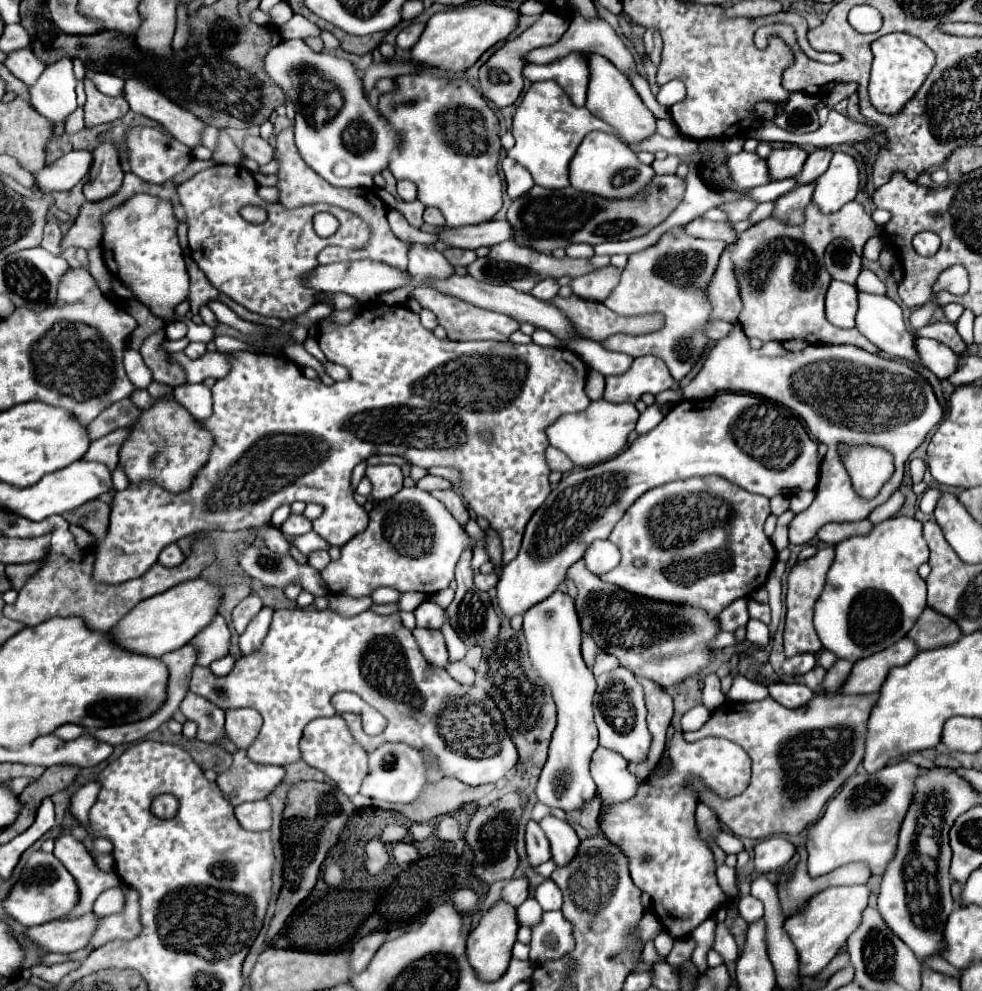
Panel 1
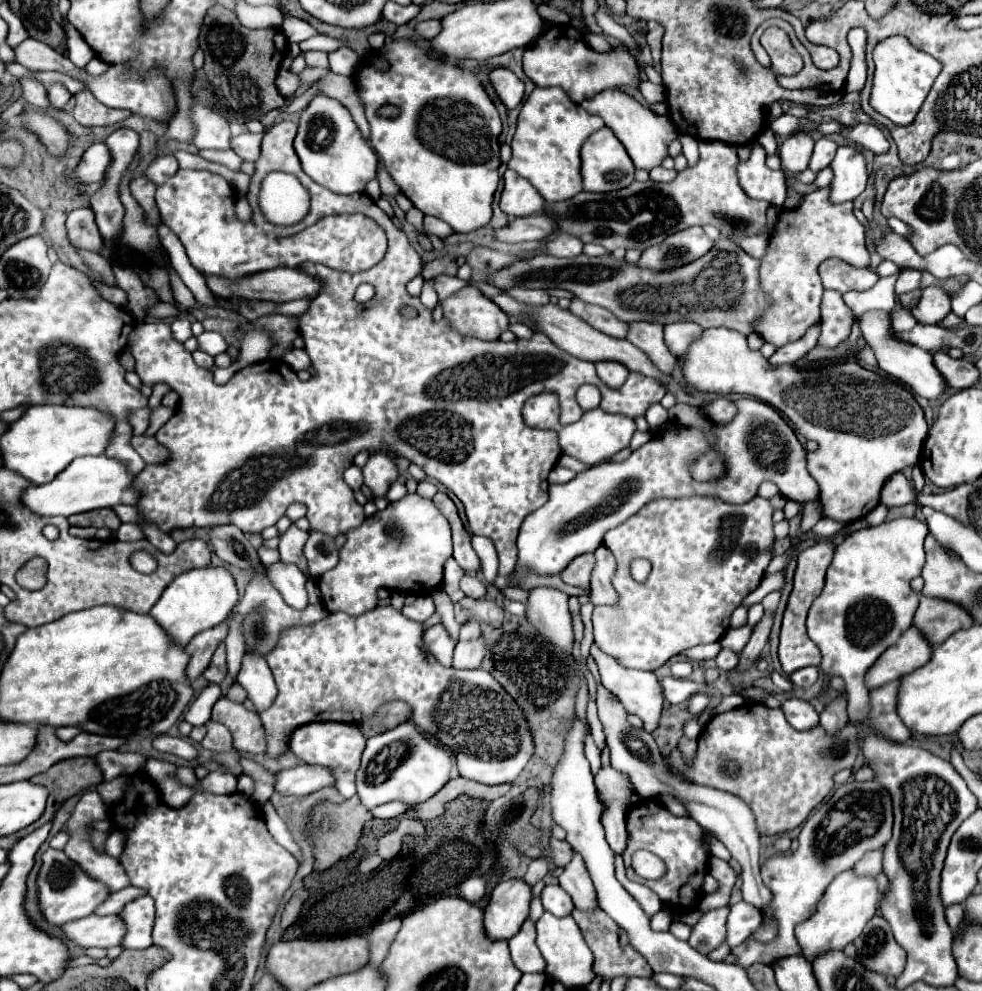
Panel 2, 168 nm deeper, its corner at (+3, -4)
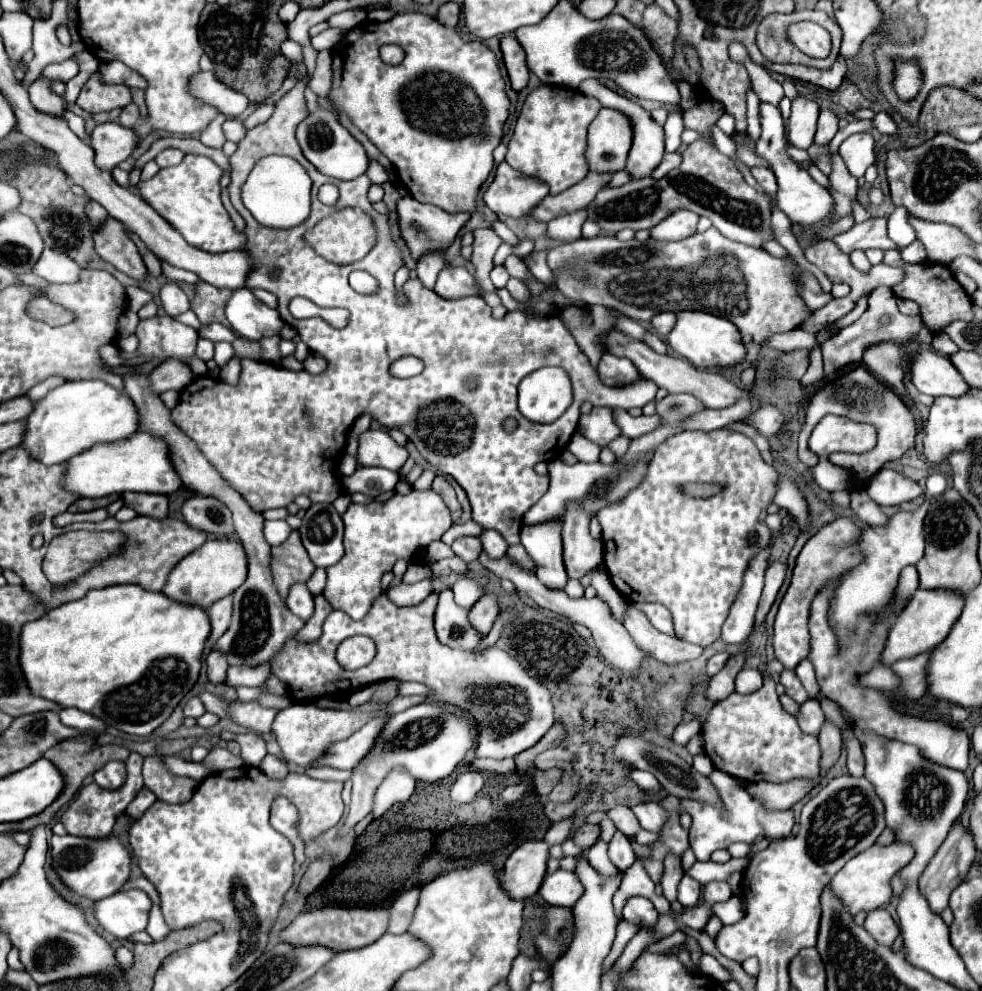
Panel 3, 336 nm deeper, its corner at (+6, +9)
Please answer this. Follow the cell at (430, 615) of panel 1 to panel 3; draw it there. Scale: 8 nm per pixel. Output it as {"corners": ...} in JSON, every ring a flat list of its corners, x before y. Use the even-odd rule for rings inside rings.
{"corners":[[422,580,416,584,400,582,398,586,392,586,386,590,386,596,398,606,414,606,414,604,426,600,430,594,432,594,432,582,430,580]]}

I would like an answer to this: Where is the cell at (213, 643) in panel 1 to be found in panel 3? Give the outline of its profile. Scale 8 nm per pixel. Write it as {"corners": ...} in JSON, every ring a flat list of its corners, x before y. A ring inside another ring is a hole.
{"corners":[[212,650,206,658,208,664,208,678,214,684,220,684,226,680,226,670,228,670,228,660,224,660,224,652,216,652]]}

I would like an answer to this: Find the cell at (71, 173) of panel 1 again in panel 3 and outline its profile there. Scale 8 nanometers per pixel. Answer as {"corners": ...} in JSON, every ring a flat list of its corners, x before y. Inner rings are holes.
{"corners":[[116,122,98,124,90,134,90,146,96,152,96,166,104,170,112,170,120,162,124,162,136,148,136,144,138,142,134,130,122,128]]}

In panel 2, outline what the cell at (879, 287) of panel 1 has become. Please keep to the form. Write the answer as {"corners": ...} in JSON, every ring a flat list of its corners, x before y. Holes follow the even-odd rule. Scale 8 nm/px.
{"corners":[[901,271,895,275,881,279,873,289,869,291,849,291,843,295,843,301,847,307,853,309,857,317,867,311,885,311,891,313,895,307,895,283]]}

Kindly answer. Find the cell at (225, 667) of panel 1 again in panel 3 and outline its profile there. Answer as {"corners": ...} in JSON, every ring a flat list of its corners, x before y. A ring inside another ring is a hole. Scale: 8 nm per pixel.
{"corners":[[198,696,190,698,190,700,186,702,186,706,184,706,184,716,198,718,198,716,202,716,204,712,206,712,206,708,204,708,204,704,202,704,202,700,200,700]]}

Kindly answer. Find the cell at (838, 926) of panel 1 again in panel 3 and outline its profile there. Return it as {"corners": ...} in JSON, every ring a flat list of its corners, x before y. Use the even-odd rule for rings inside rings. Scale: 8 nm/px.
{"corners":[[894,842,890,846,874,844,868,850,854,856,850,862,846,862,846,866,830,880,828,888,840,900,840,904,844,904,844,908,848,908,848,912,852,912,852,916,856,916,858,912,872,912,890,902,890,898,892,898,890,878,902,866,906,866,912,856,914,856,914,850,910,844,898,844,898,842]]}

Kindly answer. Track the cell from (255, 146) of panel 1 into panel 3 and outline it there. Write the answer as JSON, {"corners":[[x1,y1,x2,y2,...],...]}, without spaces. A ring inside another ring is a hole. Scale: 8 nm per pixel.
{"corners":[[226,120,222,124,222,130,224,130,226,138,232,140,232,142,236,142,236,144,246,136,246,126,244,126,242,120]]}

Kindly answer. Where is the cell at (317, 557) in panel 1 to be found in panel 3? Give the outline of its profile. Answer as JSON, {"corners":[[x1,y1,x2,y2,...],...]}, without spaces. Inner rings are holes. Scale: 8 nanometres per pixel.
{"corners":[[312,504,306,510,300,536,314,566,328,568,342,558,342,532,342,518,332,504]]}

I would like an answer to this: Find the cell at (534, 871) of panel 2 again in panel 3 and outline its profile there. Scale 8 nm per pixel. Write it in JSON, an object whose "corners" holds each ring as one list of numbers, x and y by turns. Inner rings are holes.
{"corners":[[568,818,568,820,560,822,560,824,554,824,554,826,544,834,544,838,542,838,542,840,544,840,548,846,562,844,562,842,570,836,570,832,572,832,572,820]]}

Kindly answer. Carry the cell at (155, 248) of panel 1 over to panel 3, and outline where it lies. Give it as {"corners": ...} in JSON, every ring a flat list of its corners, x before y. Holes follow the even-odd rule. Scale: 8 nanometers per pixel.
{"corners":[[214,342,214,358,220,360,220,362,216,362,218,366,224,366,232,356,234,356,232,344,228,344,228,342]]}

